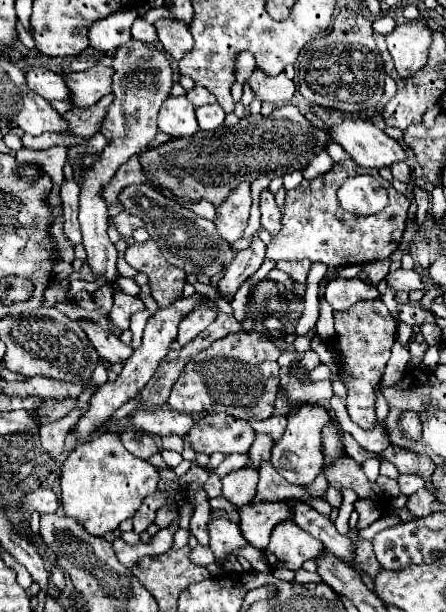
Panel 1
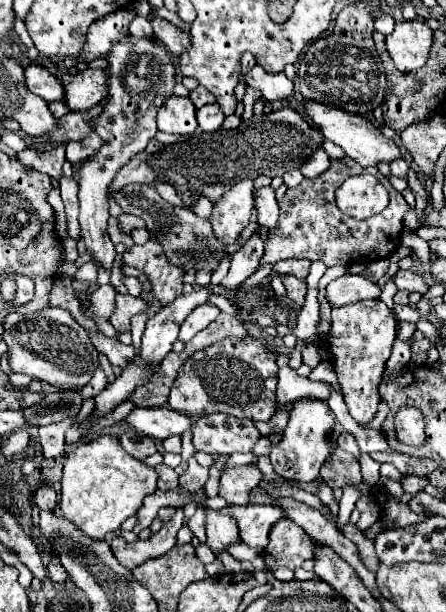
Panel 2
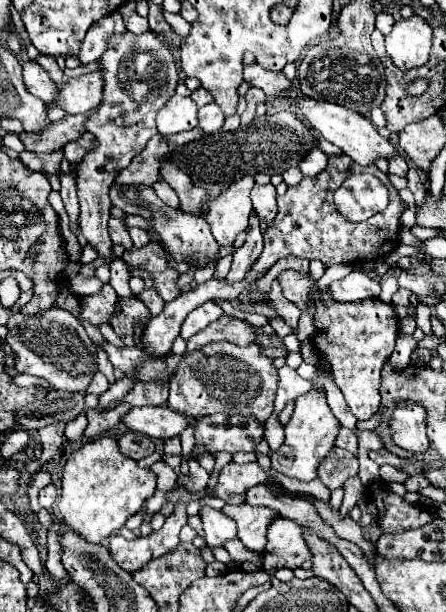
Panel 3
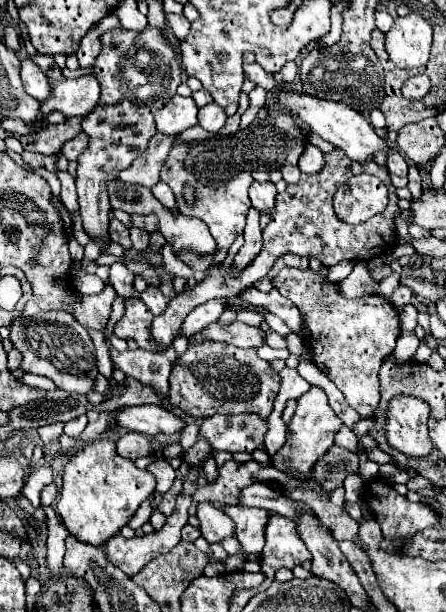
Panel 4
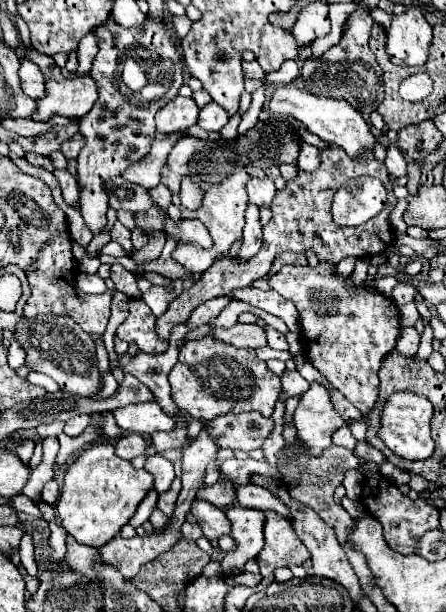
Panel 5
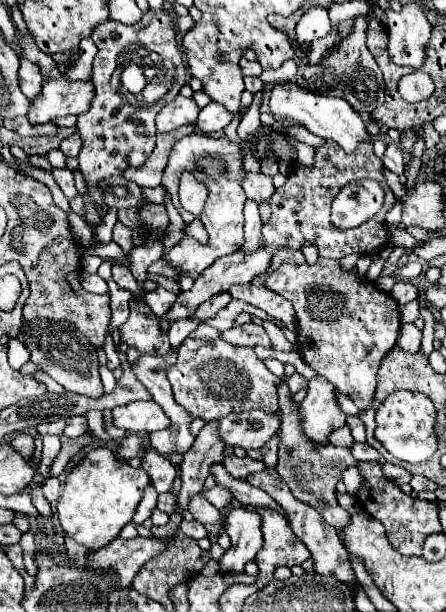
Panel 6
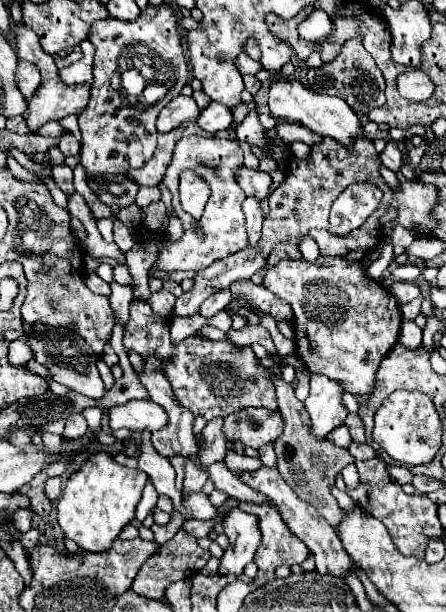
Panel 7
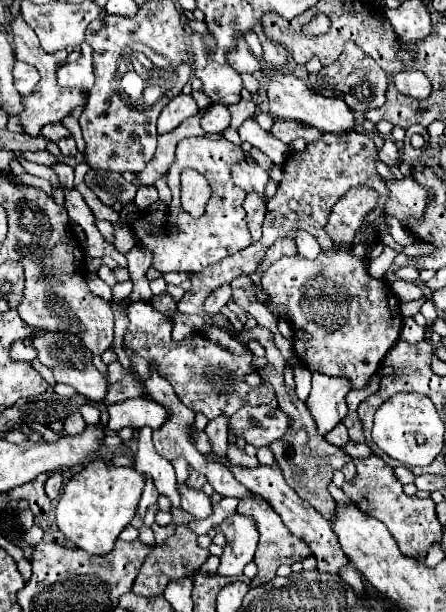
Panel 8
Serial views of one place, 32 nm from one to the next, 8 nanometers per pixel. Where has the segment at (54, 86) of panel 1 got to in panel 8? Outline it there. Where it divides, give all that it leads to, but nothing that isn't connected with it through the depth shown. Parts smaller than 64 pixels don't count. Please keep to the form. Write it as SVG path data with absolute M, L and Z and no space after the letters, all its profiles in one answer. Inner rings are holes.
M16 62L14 84L16 84L16 90L20 90L22 96L32 94L32 90L34 90L36 84L38 84L38 80L40 80L40 74L38 74L38 70L36 70L32 64Z

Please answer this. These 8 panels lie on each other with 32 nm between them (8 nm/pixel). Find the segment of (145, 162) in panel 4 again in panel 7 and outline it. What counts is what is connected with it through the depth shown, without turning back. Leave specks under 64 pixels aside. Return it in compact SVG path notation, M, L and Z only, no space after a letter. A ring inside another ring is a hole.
M196 122L182 124L180 128L166 132L166 134L158 134L158 148L156 148L154 156L144 164L144 168L128 170L126 178L134 180L138 186L158 186L162 182L162 176L164 176L168 164L170 164L176 140L190 136L190 134L202 134L202 130L198 128Z

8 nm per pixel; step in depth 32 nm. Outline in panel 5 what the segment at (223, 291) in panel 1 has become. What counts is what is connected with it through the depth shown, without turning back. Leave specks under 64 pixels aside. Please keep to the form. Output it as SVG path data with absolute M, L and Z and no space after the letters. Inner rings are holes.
M250 204L246 208L246 226L244 226L244 244L238 252L238 260L244 264L248 262L252 256L256 256L256 252L260 250L260 232L262 232L262 226L260 226L260 218L258 218L258 208L254 204Z

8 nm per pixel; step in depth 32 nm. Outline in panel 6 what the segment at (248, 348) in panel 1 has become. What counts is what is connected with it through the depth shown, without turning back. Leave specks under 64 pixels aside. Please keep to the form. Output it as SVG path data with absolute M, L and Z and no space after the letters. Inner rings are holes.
M186 338L178 348L178 362L168 370L168 380L172 384L174 400L192 416L202 418L204 422L218 420L230 412L244 412L244 410L264 410L276 412L278 410L278 384L280 378L274 376L262 360L256 358L254 348L236 348L224 340L209 340Z

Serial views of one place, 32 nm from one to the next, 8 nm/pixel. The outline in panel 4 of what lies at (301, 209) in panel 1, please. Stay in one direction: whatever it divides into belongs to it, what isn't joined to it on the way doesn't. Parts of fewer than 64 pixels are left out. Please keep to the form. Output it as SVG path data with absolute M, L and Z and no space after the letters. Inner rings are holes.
M336 150L332 154L326 154L326 164L324 168L314 174L302 174L298 184L290 184L284 194L276 196L276 212L270 220L270 224L264 228L264 248L256 256L256 260L244 270L242 278L236 280L248 280L248 286L252 286L256 280L264 278L272 264L284 256L284 254L296 254L304 258L318 258L324 266L334 266L342 260L354 260L354 262L368 262L372 258L378 258L382 254L388 254L392 246L398 244L398 234L396 234L396 216L398 216L398 196L396 188L390 182L390 174L386 168L380 168L376 162L372 164L356 164L354 160L348 160L344 152ZM352 174L372 174L378 176L384 186L390 192L390 202L388 208L370 220L362 224L346 224L342 222L332 206L332 196L334 192L352 176Z

